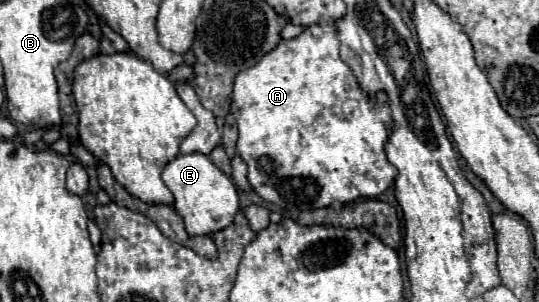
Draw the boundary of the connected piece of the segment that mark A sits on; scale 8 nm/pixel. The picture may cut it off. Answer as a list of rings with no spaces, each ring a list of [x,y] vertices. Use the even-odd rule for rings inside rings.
[[[310,25],[304,29],[304,33],[300,33],[300,37],[294,39],[282,39],[280,45],[276,45],[276,49],[272,49],[272,53],[266,53],[254,67],[240,71],[234,77],[234,91],[232,91],[232,105],[230,105],[232,115],[236,117],[236,125],[238,125],[238,155],[246,161],[248,165],[248,181],[252,185],[252,189],[266,201],[278,205],[280,209],[284,209],[286,215],[296,217],[302,211],[314,211],[320,207],[328,207],[334,201],[340,203],[352,203],[356,199],[362,197],[378,197],[380,193],[384,193],[396,179],[398,169],[386,159],[384,153],[384,145],[388,141],[388,135],[392,133],[392,115],[388,109],[388,95],[384,91],[374,93],[374,97],[366,95],[352,69],[340,59],[340,41],[338,41],[338,33],[334,25]]]

